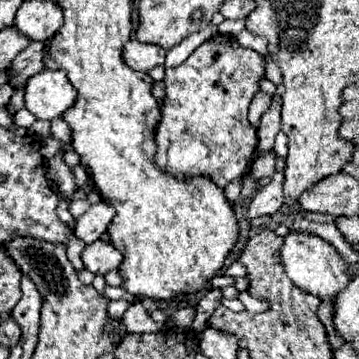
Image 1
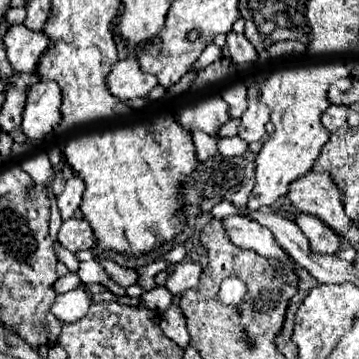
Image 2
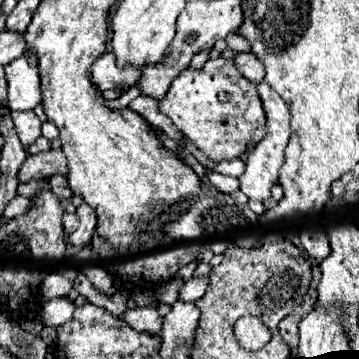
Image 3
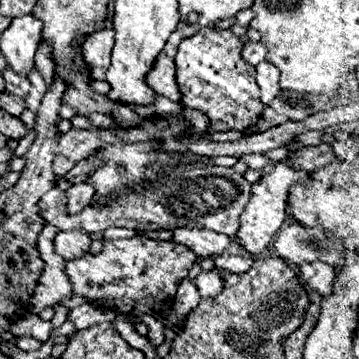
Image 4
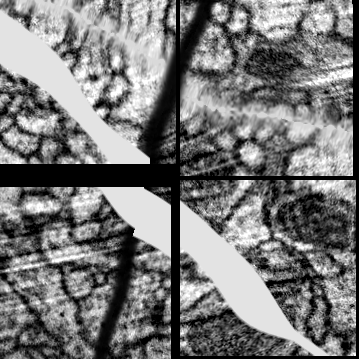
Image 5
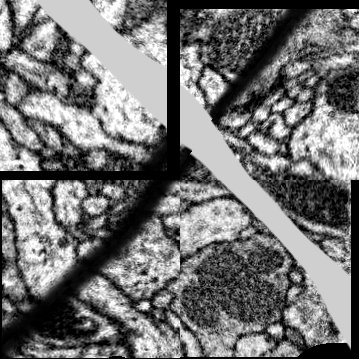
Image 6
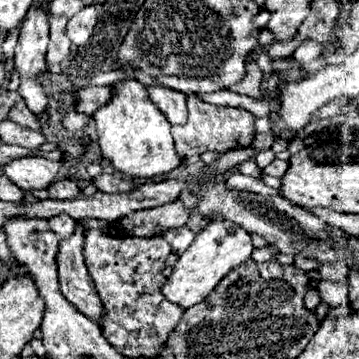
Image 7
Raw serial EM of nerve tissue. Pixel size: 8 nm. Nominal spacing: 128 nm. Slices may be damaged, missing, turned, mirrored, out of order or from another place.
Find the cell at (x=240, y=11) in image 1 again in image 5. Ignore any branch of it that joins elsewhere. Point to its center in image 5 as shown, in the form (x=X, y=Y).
(x=220, y=11)

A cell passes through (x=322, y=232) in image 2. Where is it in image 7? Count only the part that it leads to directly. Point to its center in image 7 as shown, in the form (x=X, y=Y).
(x=334, y=294)

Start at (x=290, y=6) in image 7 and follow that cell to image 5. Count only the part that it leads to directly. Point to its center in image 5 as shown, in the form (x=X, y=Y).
(x=237, y=27)

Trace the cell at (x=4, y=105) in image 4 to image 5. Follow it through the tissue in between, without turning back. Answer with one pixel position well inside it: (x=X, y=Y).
(x=42, y=122)

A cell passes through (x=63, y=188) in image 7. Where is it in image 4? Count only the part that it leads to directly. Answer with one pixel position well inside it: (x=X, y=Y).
(x=81, y=195)

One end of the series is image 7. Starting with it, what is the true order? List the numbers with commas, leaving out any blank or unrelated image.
7, 6, 5, 4, 3, 2, 1

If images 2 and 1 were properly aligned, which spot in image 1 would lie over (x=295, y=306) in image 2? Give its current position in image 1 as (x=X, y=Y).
(x=326, y=314)

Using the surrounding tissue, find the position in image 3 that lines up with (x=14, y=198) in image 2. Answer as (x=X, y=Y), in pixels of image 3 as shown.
(x=27, y=241)

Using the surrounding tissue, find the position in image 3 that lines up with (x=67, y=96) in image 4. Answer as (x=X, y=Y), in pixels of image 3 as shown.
(x=61, y=115)

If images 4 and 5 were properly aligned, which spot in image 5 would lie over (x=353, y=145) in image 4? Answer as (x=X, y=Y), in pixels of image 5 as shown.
(x=348, y=106)

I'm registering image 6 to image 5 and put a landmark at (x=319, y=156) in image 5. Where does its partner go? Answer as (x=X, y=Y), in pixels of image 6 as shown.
(x=315, y=132)

